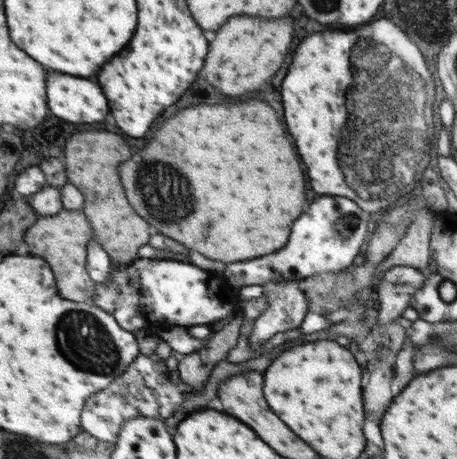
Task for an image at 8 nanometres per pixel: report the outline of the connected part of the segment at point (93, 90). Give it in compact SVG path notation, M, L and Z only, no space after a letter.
M60 72L48 80L48 100L58 118L76 124L102 122L110 114L110 102L100 84Z

